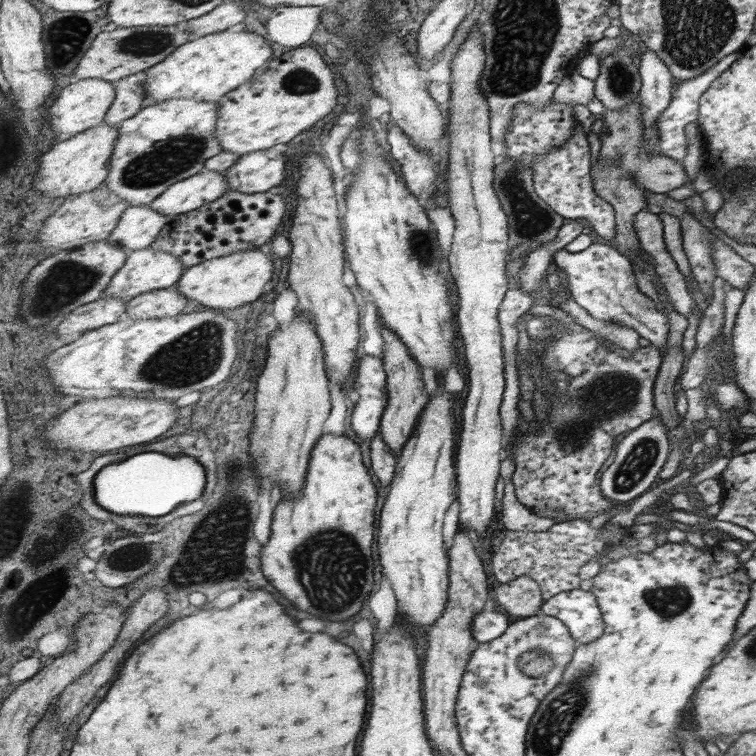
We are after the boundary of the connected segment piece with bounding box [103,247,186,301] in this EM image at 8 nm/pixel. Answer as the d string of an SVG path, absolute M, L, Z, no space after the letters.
M151 247L145 250L137 250L129 254L125 266L113 276L111 284L107 286L107 290L103 294L130 301L145 292L177 285L177 282L181 280L181 276L185 274L185 271L183 261L177 256L170 254L170 252L154 250Z

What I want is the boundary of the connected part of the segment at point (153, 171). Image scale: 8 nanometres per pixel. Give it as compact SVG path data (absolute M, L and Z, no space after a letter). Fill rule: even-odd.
M187 97L170 98L161 103L144 106L135 116L128 118L125 122L121 123L121 126L118 127L120 134L119 138L117 138L112 162L109 164L111 172L109 172L105 186L109 187L113 192L116 192L116 194L121 196L124 200L128 200L133 207L141 205L149 206L149 204L156 201L157 198L160 198L171 186L173 186L173 184L178 184L186 178L205 172L205 162L207 162L207 158L213 158L213 156L217 156L217 154L221 154L221 152L223 152L223 145L221 145L219 137L215 135L215 132L217 132L217 120L219 120L219 108L221 108L219 101L205 101Z

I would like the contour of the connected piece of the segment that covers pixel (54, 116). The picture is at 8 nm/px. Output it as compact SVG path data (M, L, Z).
M101 78L73 80L61 90L49 109L49 126L55 132L59 141L83 133L104 122L117 96L115 86L111 81Z

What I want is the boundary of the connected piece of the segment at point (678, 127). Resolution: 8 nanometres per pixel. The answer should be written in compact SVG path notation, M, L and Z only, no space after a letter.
M736 50L735 53L729 53L728 56L723 58L721 62L709 68L705 73L695 77L693 79L681 81L681 83L676 84L673 91L673 100L669 103L669 107L665 109L665 113L659 117L657 121L657 128L659 128L659 134L661 134L661 144L659 152L664 155L669 155L671 158L677 159L681 162L687 156L687 134L685 134L685 128L693 122L698 122L700 117L700 104L701 96L704 96L709 90L710 86L725 73L725 70L729 69L729 66L741 56L742 50Z

